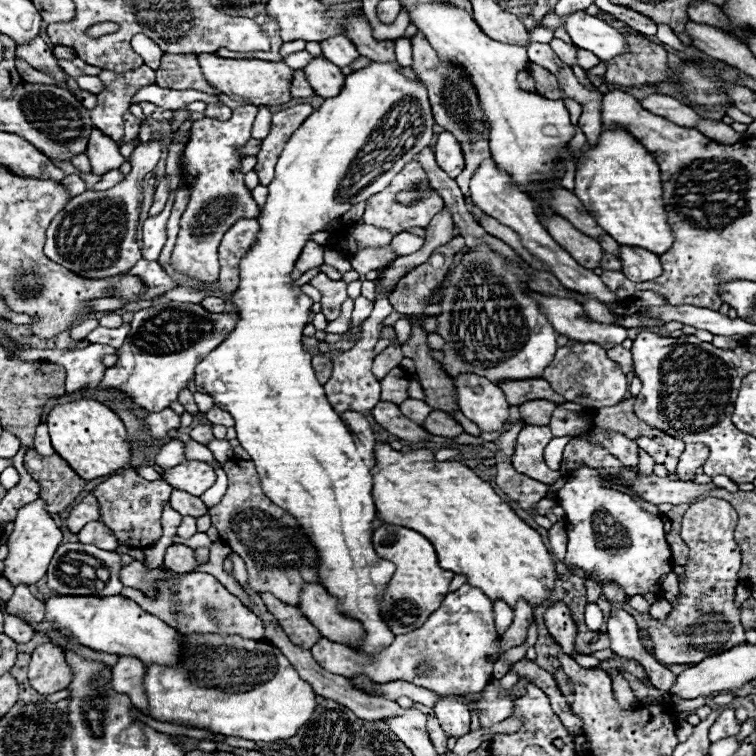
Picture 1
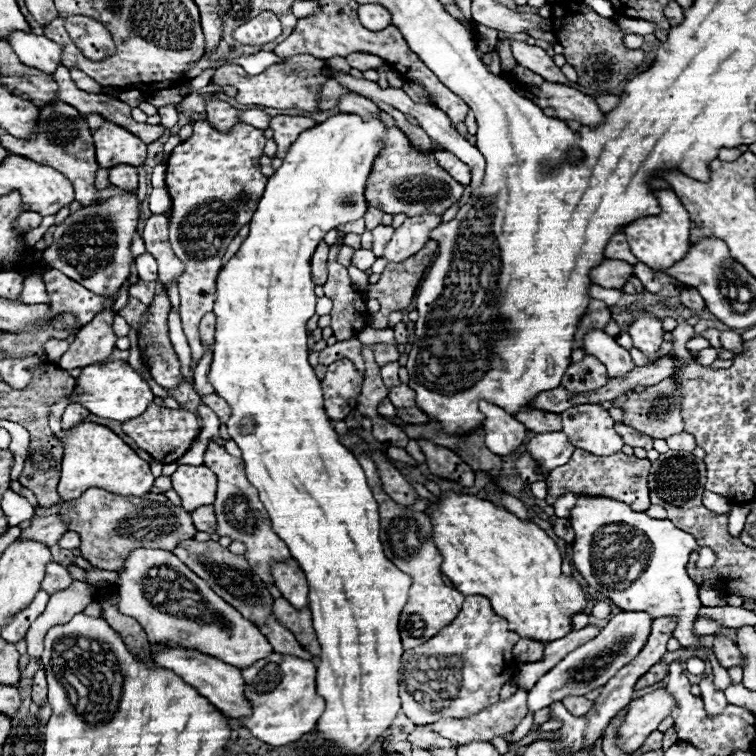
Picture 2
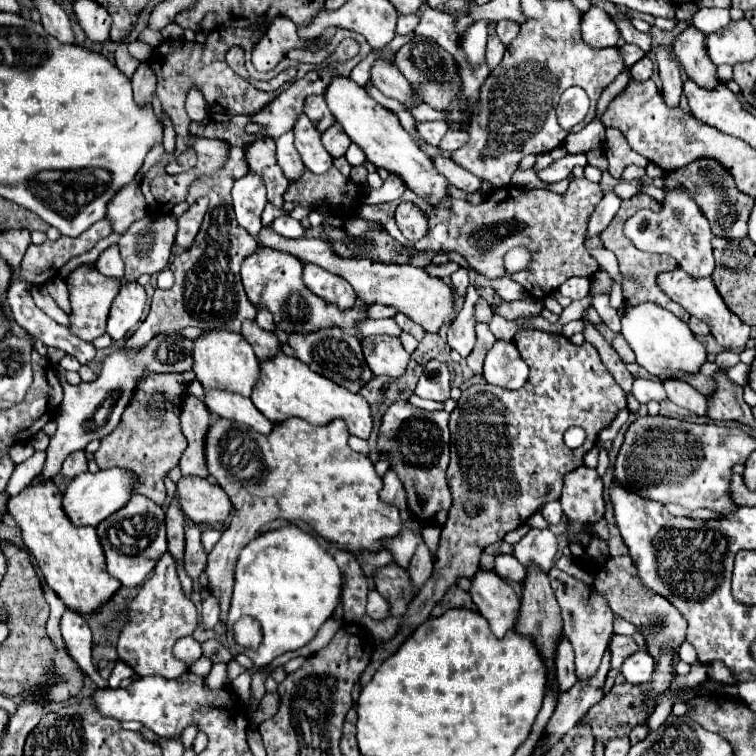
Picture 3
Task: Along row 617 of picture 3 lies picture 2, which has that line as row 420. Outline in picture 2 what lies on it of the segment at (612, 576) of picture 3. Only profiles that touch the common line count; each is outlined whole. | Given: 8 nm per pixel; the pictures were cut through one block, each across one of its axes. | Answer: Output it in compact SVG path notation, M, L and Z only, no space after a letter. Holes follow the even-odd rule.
M666 378L656 386L648 386L640 394L630 394L622 404L622 424L632 426L652 438L670 438L684 430L680 418L680 400L674 394L676 384Z

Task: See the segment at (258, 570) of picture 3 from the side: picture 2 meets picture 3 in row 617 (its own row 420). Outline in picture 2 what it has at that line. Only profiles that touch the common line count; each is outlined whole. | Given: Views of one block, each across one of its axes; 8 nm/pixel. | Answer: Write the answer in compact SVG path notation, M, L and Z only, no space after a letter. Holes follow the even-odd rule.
M334 114L328 120L316 124L310 130L304 130L296 142L290 146L288 154L282 158L282 166L268 178L266 190L258 202L258 208L250 220L250 234L248 238L242 242L240 250L236 252L236 256L222 266L220 274L218 274L218 282L216 282L216 304L214 304L214 314L218 318L216 324L216 340L212 344L212 364L210 364L210 372L208 372L208 382L214 386L214 392L224 398L230 408L230 420L226 422L230 438L240 446L242 450L242 458L246 462L246 474L248 480L258 488L260 492L260 500L266 506L270 520L272 520L272 528L276 530L276 534L288 544L292 558L300 564L300 568L304 570L308 584L310 584L310 610L312 610L312 618L314 618L314 630L318 634L318 642L322 646L322 654L320 654L320 666L318 666L318 674L316 674L316 688L318 694L322 698L326 698L326 712L320 716L318 720L318 730L322 732L322 738L334 742L338 748L342 748L344 754L362 754L364 750L368 750L368 746L384 732L384 728L388 728L396 716L396 712L400 710L400 698L398 698L398 670L400 670L400 656L404 652L402 642L400 642L400 634L398 634L398 618L400 618L400 610L404 608L404 602L408 598L408 586L410 586L410 578L408 574L404 574L402 570L398 570L386 556L382 550L382 542L378 538L380 534L380 522L378 522L378 504L372 496L370 486L366 484L366 476L362 466L358 464L356 456L340 444L338 440L338 432L332 428L330 418L326 416L324 410L324 396L322 396L322 386L320 380L314 374L314 368L308 364L308 332L306 332L306 322L314 316L314 308L316 308L316 294L314 294L314 282L310 278L310 270L308 270L308 262L316 250L316 246L320 244L320 240L324 240L328 230L338 228L340 224L346 222L354 222L358 218L362 218L366 214L366 182L368 176L372 172L374 160L376 156L382 152L382 138L386 134L386 126L382 124L382 120L378 118L370 118L370 120L362 120L356 114ZM250 418L254 422L254 432L250 434L242 434L240 432L240 420Z

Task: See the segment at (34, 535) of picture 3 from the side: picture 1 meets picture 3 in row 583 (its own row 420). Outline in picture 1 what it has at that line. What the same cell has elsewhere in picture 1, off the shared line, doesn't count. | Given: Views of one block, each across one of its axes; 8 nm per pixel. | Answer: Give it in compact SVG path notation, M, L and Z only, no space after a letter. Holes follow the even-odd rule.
M78 398L74 402L54 404L46 426L50 430L54 450L70 464L70 468L84 480L108 476L122 466L130 464L130 444L126 440L124 424L108 406L92 398Z

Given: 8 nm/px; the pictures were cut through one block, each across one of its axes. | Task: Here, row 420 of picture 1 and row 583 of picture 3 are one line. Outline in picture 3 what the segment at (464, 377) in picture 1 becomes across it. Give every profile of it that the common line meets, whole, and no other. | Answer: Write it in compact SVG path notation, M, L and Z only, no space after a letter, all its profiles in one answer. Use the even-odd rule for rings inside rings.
M478 570L472 578L470 594L478 612L488 620L496 638L504 638L508 630L514 630L520 614L520 600L508 582L504 582L494 572Z

